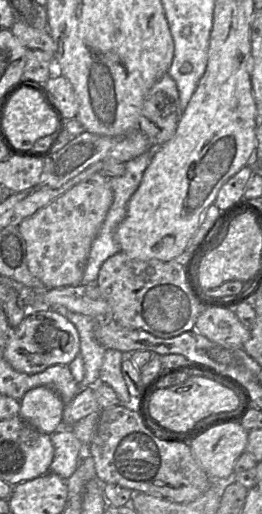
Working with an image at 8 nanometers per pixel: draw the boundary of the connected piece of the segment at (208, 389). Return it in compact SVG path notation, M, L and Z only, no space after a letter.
M195 375L180 384L162 388L152 394L148 402L149 415L164 427L173 431L186 431L199 419L215 413L233 412L242 405L239 393L214 378Z

